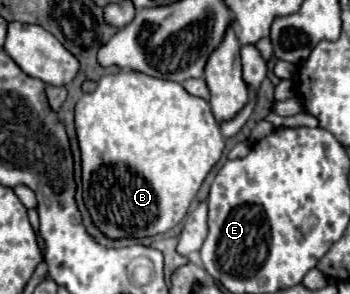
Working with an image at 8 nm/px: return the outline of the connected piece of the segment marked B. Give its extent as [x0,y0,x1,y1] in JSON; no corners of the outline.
[75,70,225,238]

